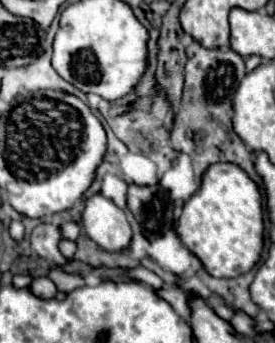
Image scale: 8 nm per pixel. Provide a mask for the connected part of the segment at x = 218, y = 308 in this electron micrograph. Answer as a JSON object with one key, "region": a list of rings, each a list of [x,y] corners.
{"region":[[[211,299],[209,303],[211,303],[211,309],[215,311],[215,315],[217,315],[217,317],[221,317],[221,319],[225,319],[225,321],[231,321],[233,311],[231,311],[227,305],[223,305],[223,303],[221,303],[221,301],[217,301],[217,299]]]}

